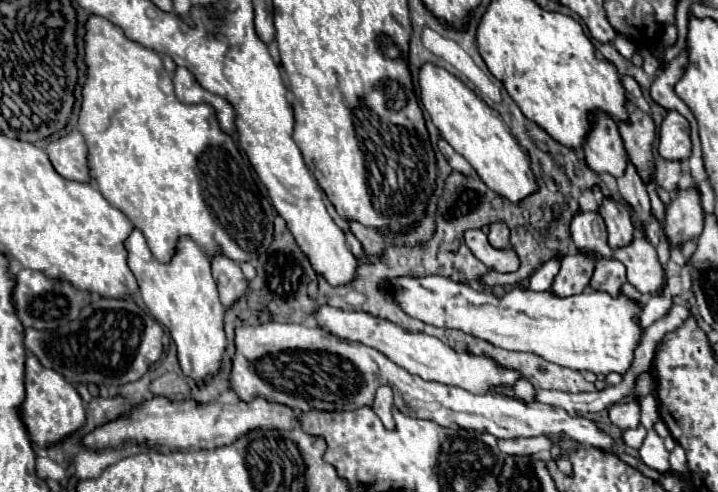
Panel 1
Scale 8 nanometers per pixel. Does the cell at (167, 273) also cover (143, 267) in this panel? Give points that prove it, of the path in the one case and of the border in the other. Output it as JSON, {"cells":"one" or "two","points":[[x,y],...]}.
{"cells":"one","points":[[155,271]]}

